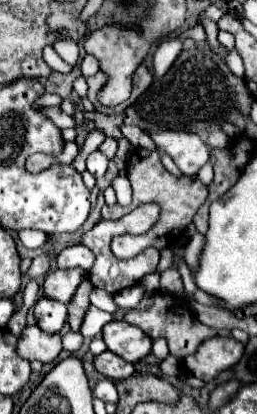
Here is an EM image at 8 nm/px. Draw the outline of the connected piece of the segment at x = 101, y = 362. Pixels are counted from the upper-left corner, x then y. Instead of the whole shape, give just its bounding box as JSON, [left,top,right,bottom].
[94,351,134,381]

